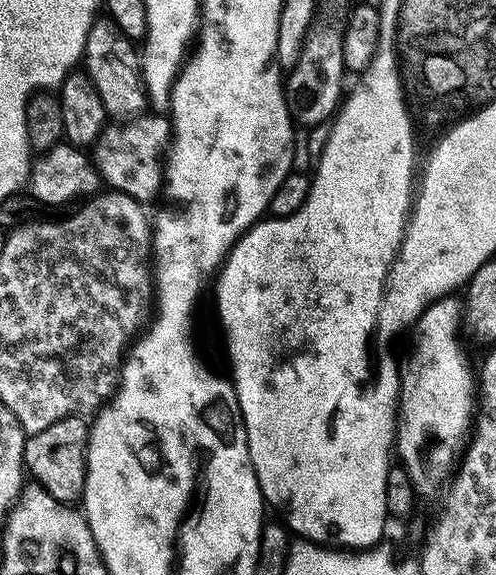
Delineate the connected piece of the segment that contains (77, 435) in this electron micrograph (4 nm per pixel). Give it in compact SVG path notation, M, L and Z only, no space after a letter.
M69 415L55 420L51 428L35 432L25 439L24 469L36 485L42 486L55 500L76 503L85 490L85 446L89 443L90 423L84 417Z

